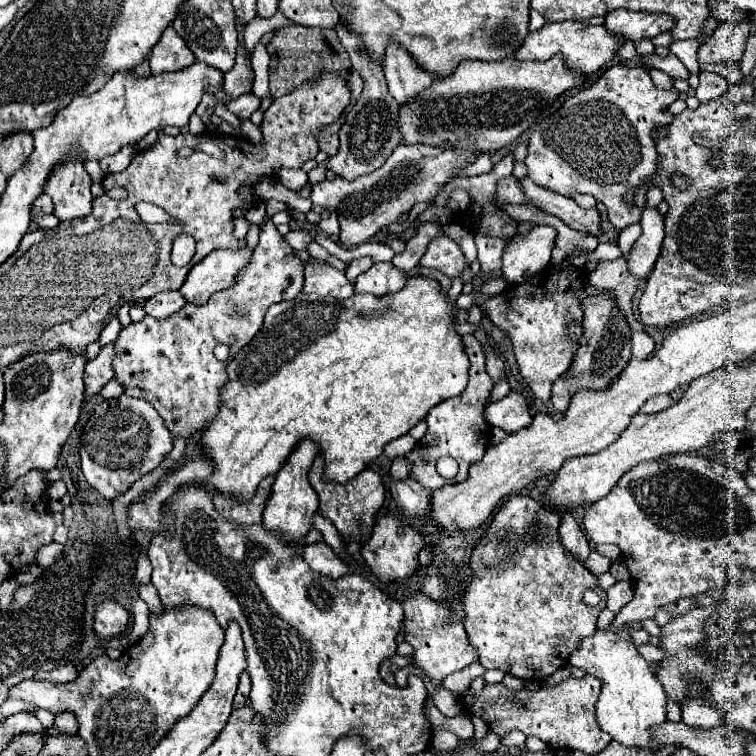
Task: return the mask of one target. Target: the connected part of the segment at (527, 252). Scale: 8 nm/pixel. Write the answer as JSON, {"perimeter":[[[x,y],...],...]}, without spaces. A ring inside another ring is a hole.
{"perimeter":[[[534,226],[526,234],[516,232],[506,240],[502,256],[502,276],[506,282],[522,282],[548,266],[554,248],[556,230],[552,226]]]}

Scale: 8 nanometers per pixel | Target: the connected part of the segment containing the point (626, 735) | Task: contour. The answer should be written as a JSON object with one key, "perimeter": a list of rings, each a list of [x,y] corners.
{"perimeter":[[[628,624],[616,630],[596,630],[592,636],[580,640],[580,646],[572,652],[568,662],[602,680],[602,694],[596,704],[600,728],[624,746],[654,750],[650,728],[666,720],[666,694],[652,666],[642,658],[638,646],[632,642],[630,632],[632,628]]]}

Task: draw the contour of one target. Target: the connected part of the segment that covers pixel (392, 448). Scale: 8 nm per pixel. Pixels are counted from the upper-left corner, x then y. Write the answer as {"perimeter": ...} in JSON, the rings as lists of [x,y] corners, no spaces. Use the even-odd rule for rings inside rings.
{"perimeter":[[[406,434],[406,436],[402,436],[402,438],[396,438],[396,440],[388,442],[386,448],[384,448],[384,454],[386,454],[388,458],[404,456],[404,454],[408,454],[408,452],[414,448],[414,444],[416,444],[416,440],[414,440],[410,434]]]}

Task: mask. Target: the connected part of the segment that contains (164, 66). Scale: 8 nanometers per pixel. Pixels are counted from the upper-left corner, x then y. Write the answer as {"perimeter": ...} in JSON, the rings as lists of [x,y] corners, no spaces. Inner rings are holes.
{"perimeter":[[[168,26],[164,30],[164,34],[160,36],[158,44],[152,48],[150,54],[150,70],[154,76],[162,74],[162,72],[176,72],[182,70],[190,64],[194,64],[194,54],[190,52],[190,48],[186,48],[186,42],[174,32],[172,26]]]}

